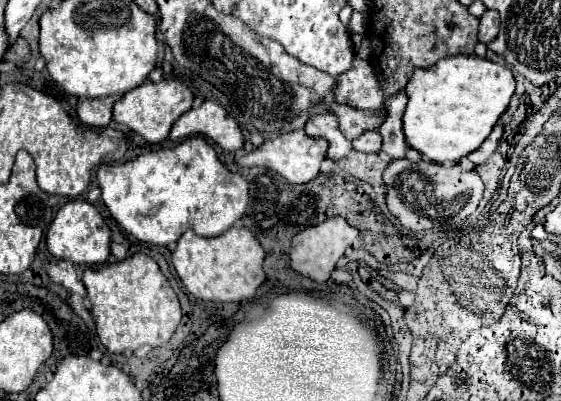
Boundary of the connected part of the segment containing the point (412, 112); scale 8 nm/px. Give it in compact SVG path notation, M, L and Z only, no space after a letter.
M464 54L448 56L448 58L438 60L428 70L414 70L406 86L408 104L406 104L406 112L402 118L406 144L436 164L456 164L462 156L468 156L470 152L474 152L488 138L500 114L508 108L514 90L516 90L516 82L514 82L510 68L490 62L486 58L478 58L474 54L472 56L464 56Z

